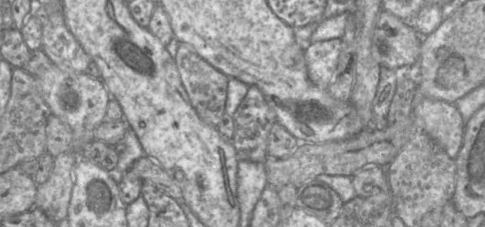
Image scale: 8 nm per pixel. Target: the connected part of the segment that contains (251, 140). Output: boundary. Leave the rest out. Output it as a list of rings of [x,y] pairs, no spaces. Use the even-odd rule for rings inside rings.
[[[257,86],[248,87],[232,117],[232,144],[238,160],[264,163],[267,157],[268,136],[276,122],[276,114]]]

